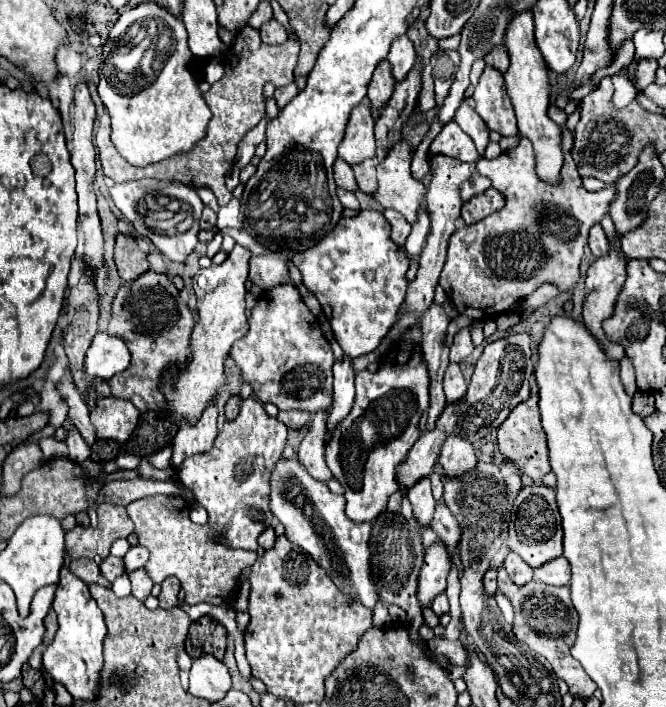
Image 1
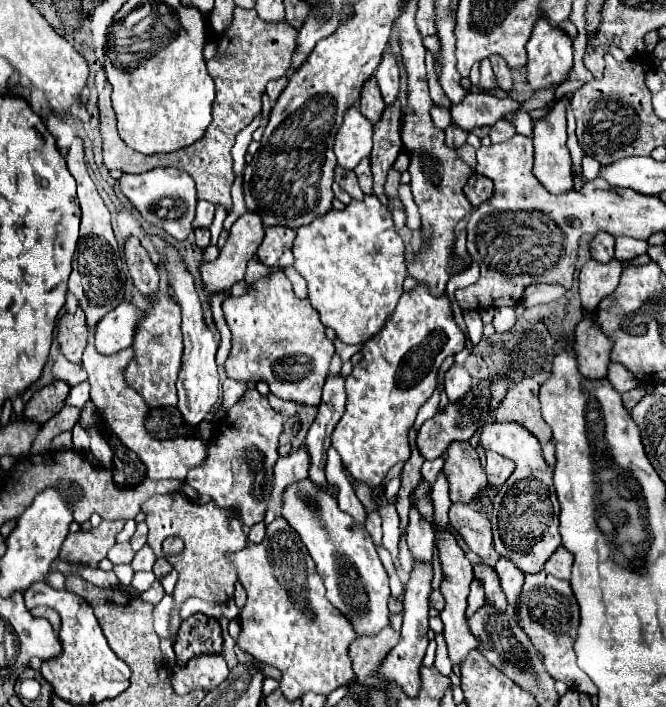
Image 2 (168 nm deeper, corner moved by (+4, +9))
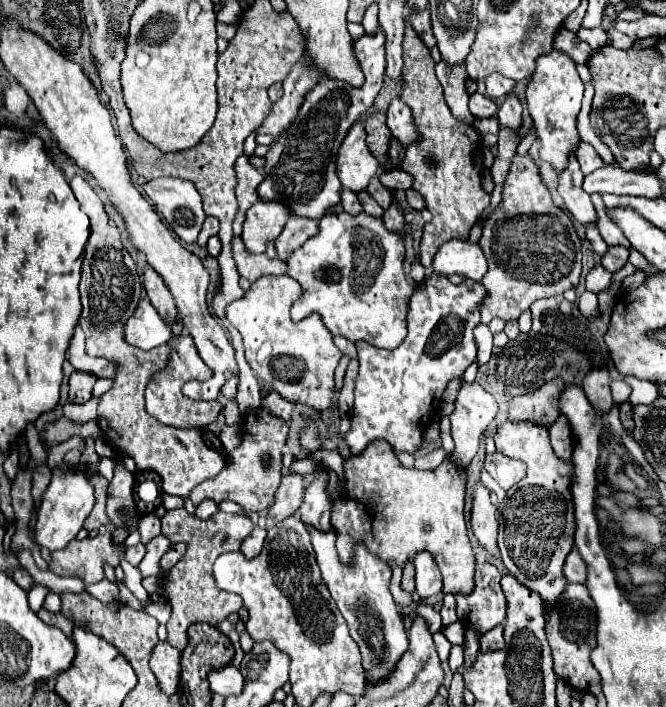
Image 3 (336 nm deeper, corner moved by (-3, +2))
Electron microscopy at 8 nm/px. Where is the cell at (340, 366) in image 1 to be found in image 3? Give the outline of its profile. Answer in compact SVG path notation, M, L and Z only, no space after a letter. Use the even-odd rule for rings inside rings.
M313 474L305 490L305 500L299 508L301 520L319 530L329 530L331 506L333 506L333 500L327 498L327 474Z

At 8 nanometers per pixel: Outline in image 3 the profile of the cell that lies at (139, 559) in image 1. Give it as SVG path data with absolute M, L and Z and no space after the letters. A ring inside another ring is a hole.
M153 514L143 516L141 522L139 522L139 534L141 534L141 542L143 544L147 544L147 542L151 542L151 538L159 536L161 534L161 522L159 522L159 518L153 516Z

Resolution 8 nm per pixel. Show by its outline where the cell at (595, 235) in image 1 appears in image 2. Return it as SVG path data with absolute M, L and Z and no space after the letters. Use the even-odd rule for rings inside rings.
M596 235L590 243L592 259L600 263L608 263L614 257L614 239L612 235Z

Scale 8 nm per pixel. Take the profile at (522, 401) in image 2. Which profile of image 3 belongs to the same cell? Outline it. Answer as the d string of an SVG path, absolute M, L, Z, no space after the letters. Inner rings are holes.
M555 378L529 394L513 398L509 406L509 420L511 422L527 420L537 426L549 428L559 416L557 400L563 388L565 388L565 382L561 378Z

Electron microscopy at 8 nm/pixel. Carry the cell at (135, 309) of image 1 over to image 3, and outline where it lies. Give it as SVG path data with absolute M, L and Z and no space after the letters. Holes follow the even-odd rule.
M183 332L179 336L173 336L169 340L171 346L171 360L169 366L165 366L163 370L155 372L147 384L145 390L145 400L147 400L147 412L151 416L155 416L159 422L165 422L169 426L175 428L205 428L211 422L215 422L219 410L223 408L221 400L213 400L213 402L195 402L189 400L181 394L181 386L189 380L201 380L201 378L209 378L211 370L203 364L203 360L199 358L199 354L195 354L195 344L193 338Z

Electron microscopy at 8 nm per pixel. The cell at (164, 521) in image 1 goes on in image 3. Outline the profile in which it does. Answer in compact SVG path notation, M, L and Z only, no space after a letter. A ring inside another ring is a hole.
M177 508L167 510L165 516L161 518L161 524L165 538L169 538L171 542L187 544L187 554L169 570L169 582L163 588L163 596L173 608L171 620L167 622L167 642L173 648L183 650L187 646L187 628L191 624L195 622L215 624L243 608L243 600L239 598L239 594L225 592L215 584L213 564L221 554L235 552L241 548L243 538L247 538L247 534L251 534L253 530L253 522L245 514L227 514L227 512L217 512L211 518L201 520L197 516L191 516L185 508Z

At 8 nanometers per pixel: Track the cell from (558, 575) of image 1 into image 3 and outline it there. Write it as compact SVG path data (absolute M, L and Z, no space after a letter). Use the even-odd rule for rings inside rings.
M573 548L565 560L565 566L563 566L563 574L567 578L567 582L577 582L577 584L583 584L587 574L585 574L585 562L581 560L579 552Z

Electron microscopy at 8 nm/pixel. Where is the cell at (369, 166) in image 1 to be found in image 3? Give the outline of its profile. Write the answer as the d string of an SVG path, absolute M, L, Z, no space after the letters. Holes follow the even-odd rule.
M371 178L369 186L367 186L367 192L373 196L373 200L381 206L381 208L387 208L391 204L391 192L381 184L379 178Z

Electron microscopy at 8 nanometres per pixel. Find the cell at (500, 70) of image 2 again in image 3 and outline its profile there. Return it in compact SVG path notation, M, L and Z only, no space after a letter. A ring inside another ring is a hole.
M511 92L503 106L499 108L499 114L497 114L501 126L509 126L509 128L519 128L521 126L521 100Z

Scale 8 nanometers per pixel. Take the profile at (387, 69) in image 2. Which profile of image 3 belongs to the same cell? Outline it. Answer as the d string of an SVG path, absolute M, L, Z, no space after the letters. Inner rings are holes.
M393 98L389 108L387 108L387 126L391 130L391 134L403 144L411 144L417 140L417 132L415 132L415 124L413 124L413 116L411 116L411 108L401 100L401 98Z

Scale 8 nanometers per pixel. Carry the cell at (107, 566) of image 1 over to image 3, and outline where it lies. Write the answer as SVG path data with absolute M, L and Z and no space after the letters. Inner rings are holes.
M139 542L137 546L125 550L125 560L127 560L131 566L139 566L139 562L143 560L143 556L145 556L145 546L143 546L141 542Z

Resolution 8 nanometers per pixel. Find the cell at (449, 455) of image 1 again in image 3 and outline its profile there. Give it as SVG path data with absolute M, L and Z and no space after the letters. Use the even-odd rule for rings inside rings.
M477 482L473 488L473 508L471 508L471 528L479 538L481 546L487 548L495 558L499 556L497 548L497 508L489 500L489 490Z

